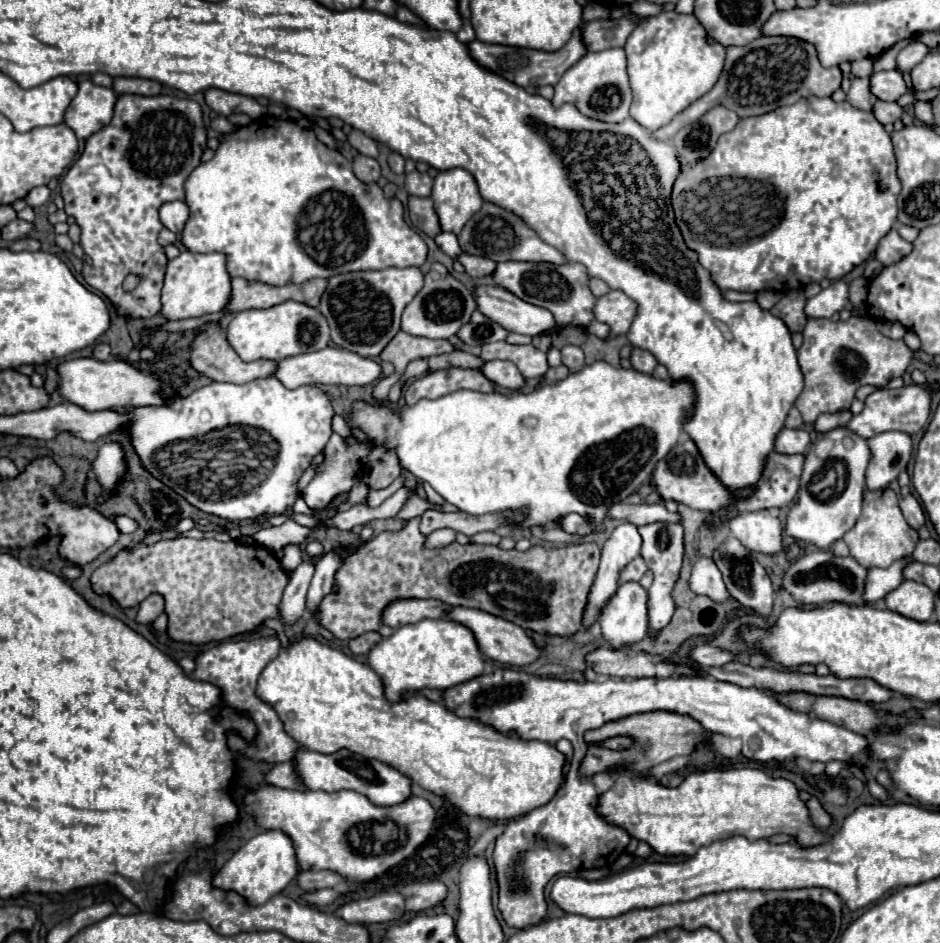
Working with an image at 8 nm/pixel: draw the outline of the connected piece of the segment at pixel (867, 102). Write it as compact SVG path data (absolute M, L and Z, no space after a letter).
M870 76L866 78L852 78L852 86L846 94L846 100L864 112L872 110L872 104L876 102L876 96L870 92Z

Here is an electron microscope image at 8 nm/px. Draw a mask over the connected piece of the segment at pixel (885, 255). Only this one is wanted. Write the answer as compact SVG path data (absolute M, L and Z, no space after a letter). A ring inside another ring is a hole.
M892 230L888 236L884 236L884 240L880 240L878 250L876 250L876 258L884 264L890 266L898 260L902 260L904 256L908 256L912 252L912 242L906 242L898 236L896 230Z

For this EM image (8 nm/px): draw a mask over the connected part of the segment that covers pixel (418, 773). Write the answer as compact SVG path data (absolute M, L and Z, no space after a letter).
M300 638L290 642L286 648L280 648L278 656L262 670L256 696L276 710L286 734L298 744L304 744L304 748L312 748L316 752L336 752L336 748L348 748L350 752L384 764L396 764L396 768L400 768L400 772L408 772L416 784L444 796L468 816L510 820L520 814L528 814L552 800L562 782L564 756L554 746L502 734L474 718L460 718L444 704L432 702L422 694L408 696L404 704L384 704L384 696L380 696L380 680L372 676L372 668L316 638Z

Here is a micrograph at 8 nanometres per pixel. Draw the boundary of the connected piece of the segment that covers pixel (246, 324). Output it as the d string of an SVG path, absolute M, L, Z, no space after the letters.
M286 300L266 310L236 312L226 328L226 340L244 362L260 358L280 362L296 354L314 352L316 348L326 348L330 344L330 328L324 316L320 316L316 308L308 308L306 304Z

